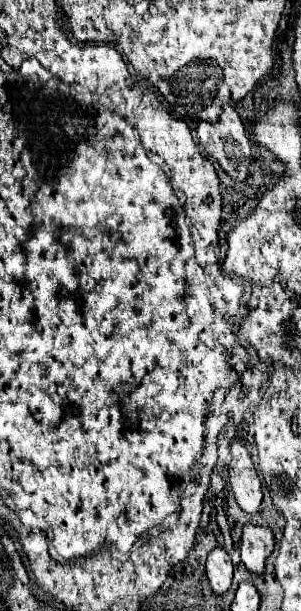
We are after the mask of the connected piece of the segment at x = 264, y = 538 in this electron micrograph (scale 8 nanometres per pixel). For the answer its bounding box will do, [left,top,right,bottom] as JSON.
[242,525,276,573]

